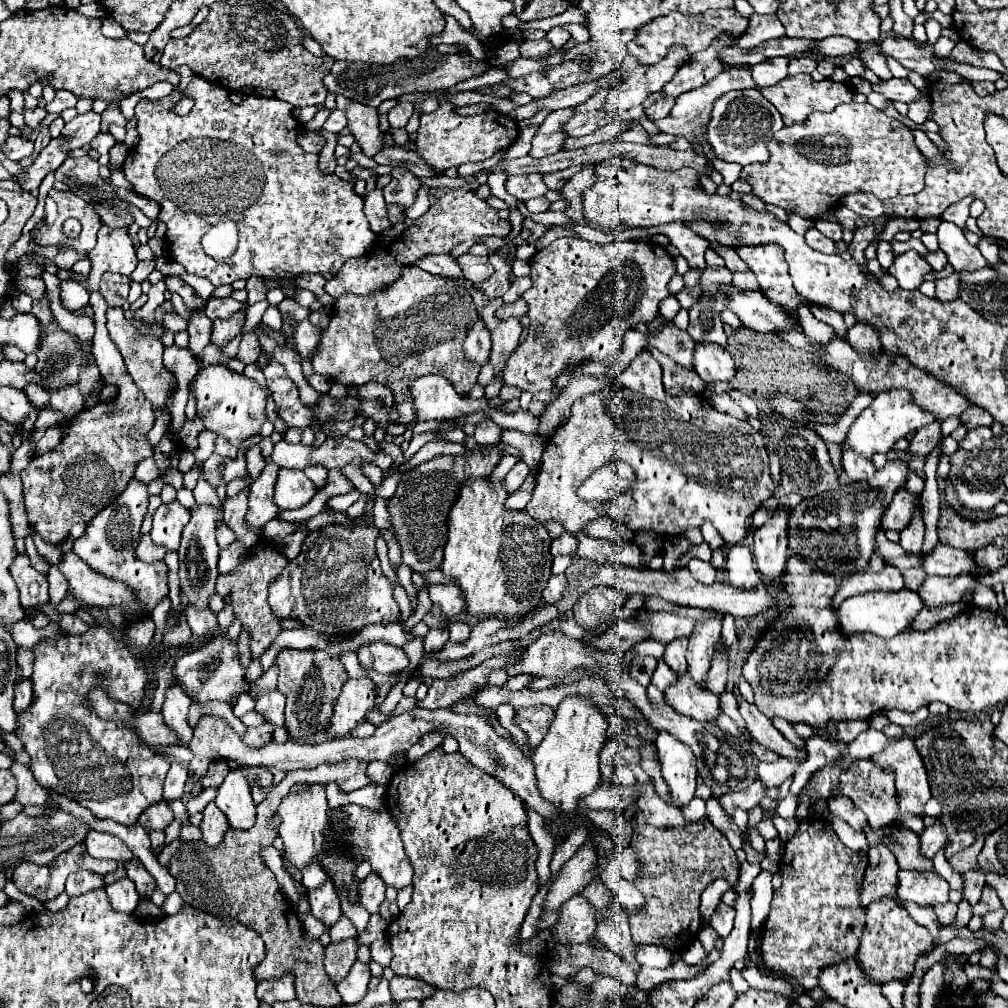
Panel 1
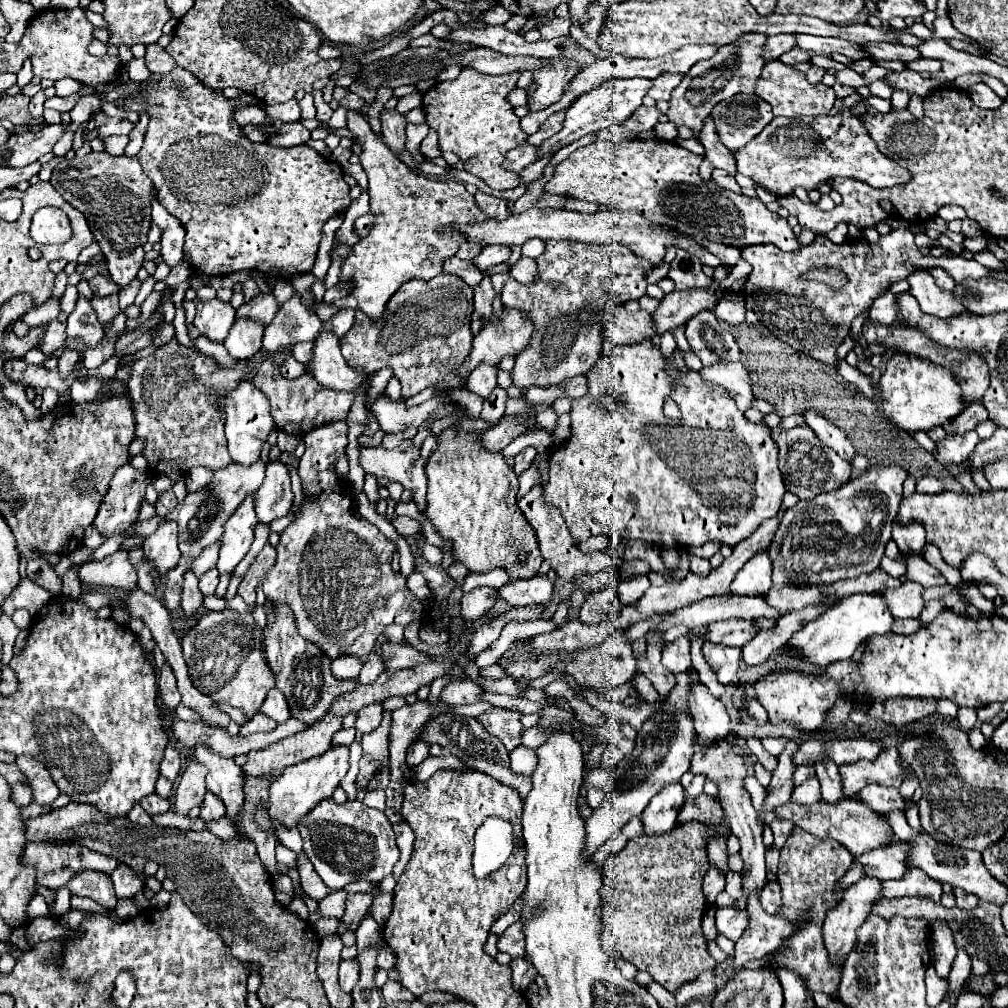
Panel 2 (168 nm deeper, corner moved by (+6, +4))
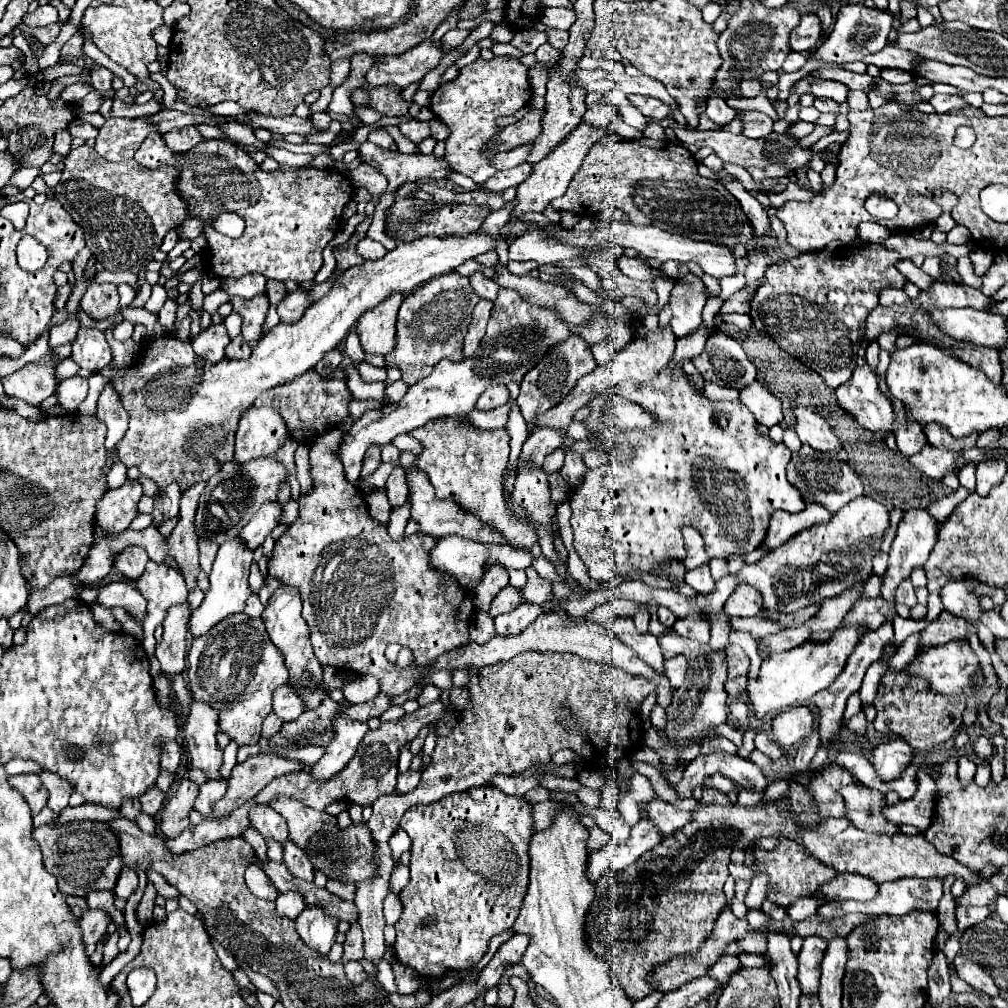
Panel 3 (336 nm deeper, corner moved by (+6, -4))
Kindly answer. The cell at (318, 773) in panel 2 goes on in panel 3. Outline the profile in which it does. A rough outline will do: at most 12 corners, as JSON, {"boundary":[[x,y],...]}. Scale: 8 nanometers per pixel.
{"boundary":[[333,719],[333,739],[311,769],[315,779],[339,773],[357,743],[367,723]]}

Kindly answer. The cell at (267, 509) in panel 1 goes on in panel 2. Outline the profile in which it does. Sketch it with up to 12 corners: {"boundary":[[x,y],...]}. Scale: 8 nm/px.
{"boundary":[[253,495],[225,521],[217,569],[233,571],[257,525]]}

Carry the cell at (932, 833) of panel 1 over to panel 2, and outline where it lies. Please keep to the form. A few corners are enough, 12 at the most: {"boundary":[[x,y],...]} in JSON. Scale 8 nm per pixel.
{"boundary":[[905,841],[899,847],[881,847],[859,855],[865,875],[901,879]]}

